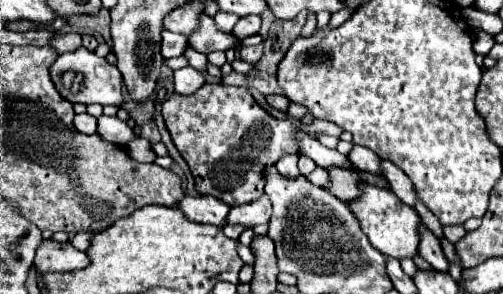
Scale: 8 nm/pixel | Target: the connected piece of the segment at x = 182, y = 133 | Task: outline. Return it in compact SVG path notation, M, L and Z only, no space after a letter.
M207 83L187 97L171 95L163 101L161 115L177 151L193 173L195 189L201 195L213 195L231 207L259 199L265 187L265 177L261 177L265 167L275 165L283 153L297 155L293 129L305 129L313 139L319 135L339 137L343 133L343 129L329 121L315 119L311 125L305 125L299 119L275 119L261 109L249 89L219 83Z

